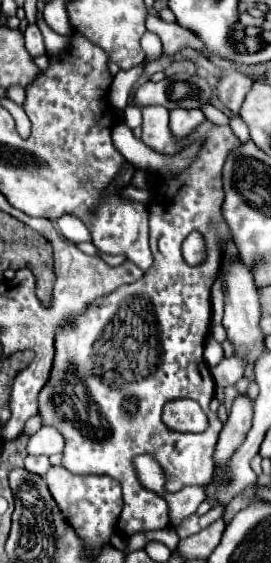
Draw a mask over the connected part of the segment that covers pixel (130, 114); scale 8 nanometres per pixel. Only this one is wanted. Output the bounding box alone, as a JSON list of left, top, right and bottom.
[124,104,142,130]

